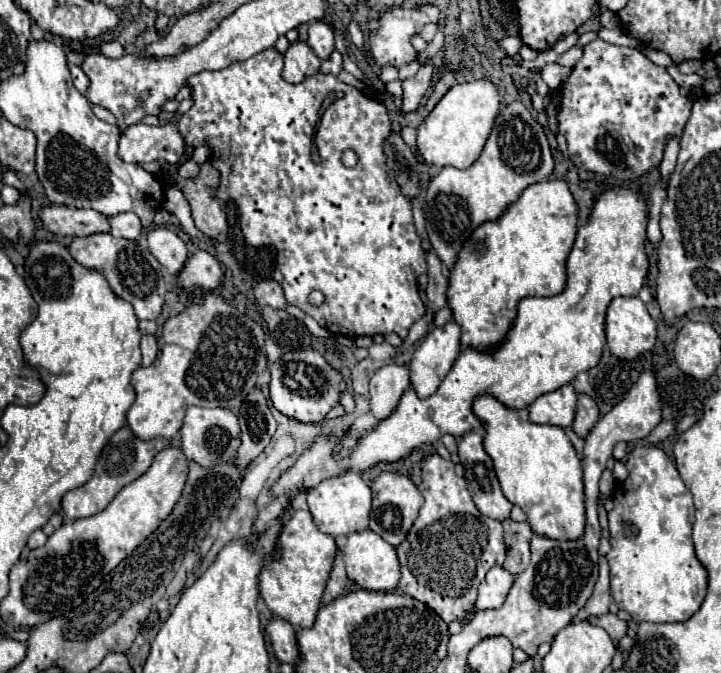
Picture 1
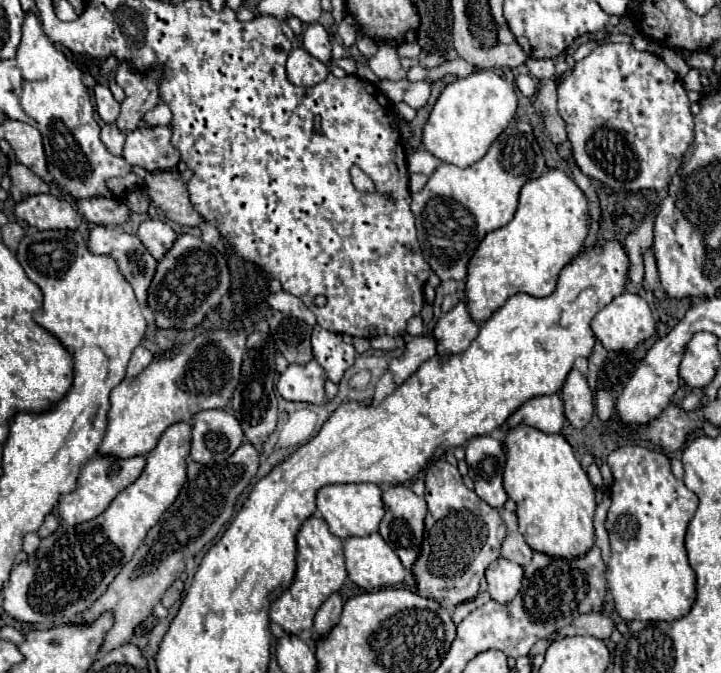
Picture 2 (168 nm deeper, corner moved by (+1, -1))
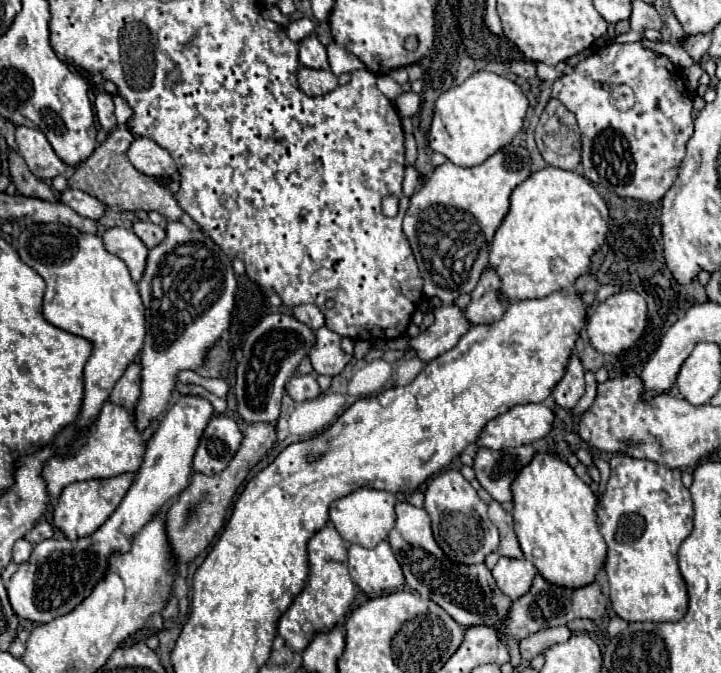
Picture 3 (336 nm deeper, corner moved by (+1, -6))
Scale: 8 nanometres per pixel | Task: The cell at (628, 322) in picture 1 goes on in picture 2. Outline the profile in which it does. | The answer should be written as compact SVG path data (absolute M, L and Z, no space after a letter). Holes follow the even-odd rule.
M629 291L615 297L607 307L603 307L593 317L591 327L593 327L595 337L609 351L633 351L637 347L637 343L647 341L649 337L655 335L655 319L651 315L649 305L637 293L629 293Z

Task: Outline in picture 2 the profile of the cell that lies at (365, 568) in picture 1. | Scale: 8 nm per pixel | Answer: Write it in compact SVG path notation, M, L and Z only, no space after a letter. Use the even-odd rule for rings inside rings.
M371 533L367 537L349 537L343 543L343 551L345 551L345 567L347 567L349 579L365 591L397 585L397 583L403 583L407 577L407 571L399 561L397 553L381 539L379 533Z

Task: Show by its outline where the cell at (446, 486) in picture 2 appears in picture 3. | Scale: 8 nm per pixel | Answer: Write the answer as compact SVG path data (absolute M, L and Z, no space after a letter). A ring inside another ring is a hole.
M443 470L429 480L425 492L425 510L433 524L433 534L443 552L461 564L483 562L487 554L497 550L499 532L487 516L487 504L477 496L475 488L461 476L459 470Z

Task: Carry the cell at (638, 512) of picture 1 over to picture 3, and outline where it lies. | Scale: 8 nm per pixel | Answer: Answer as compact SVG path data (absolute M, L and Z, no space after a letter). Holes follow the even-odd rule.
M617 454L609 460L611 478L605 494L597 502L597 524L609 546L605 570L609 576L609 598L619 618L627 622L677 622L687 612L687 588L679 572L677 550L681 542L693 532L693 502L689 490L681 482L679 470L669 470L651 460L635 460Z

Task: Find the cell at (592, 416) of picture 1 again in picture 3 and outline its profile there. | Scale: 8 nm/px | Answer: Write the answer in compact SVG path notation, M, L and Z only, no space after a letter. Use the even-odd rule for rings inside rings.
M571 354L565 376L559 380L559 384L553 388L553 398L555 402L565 408L571 410L579 398L585 394L585 380L583 380L583 366L577 354Z

